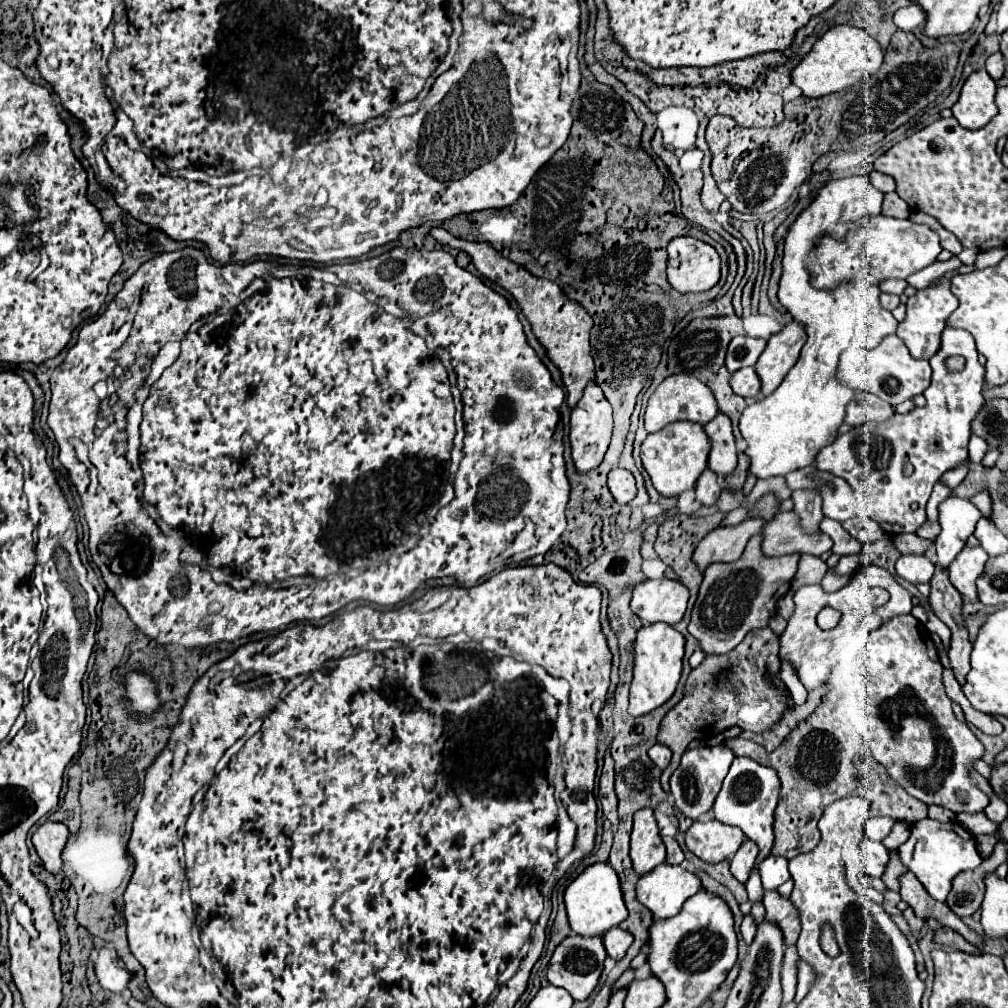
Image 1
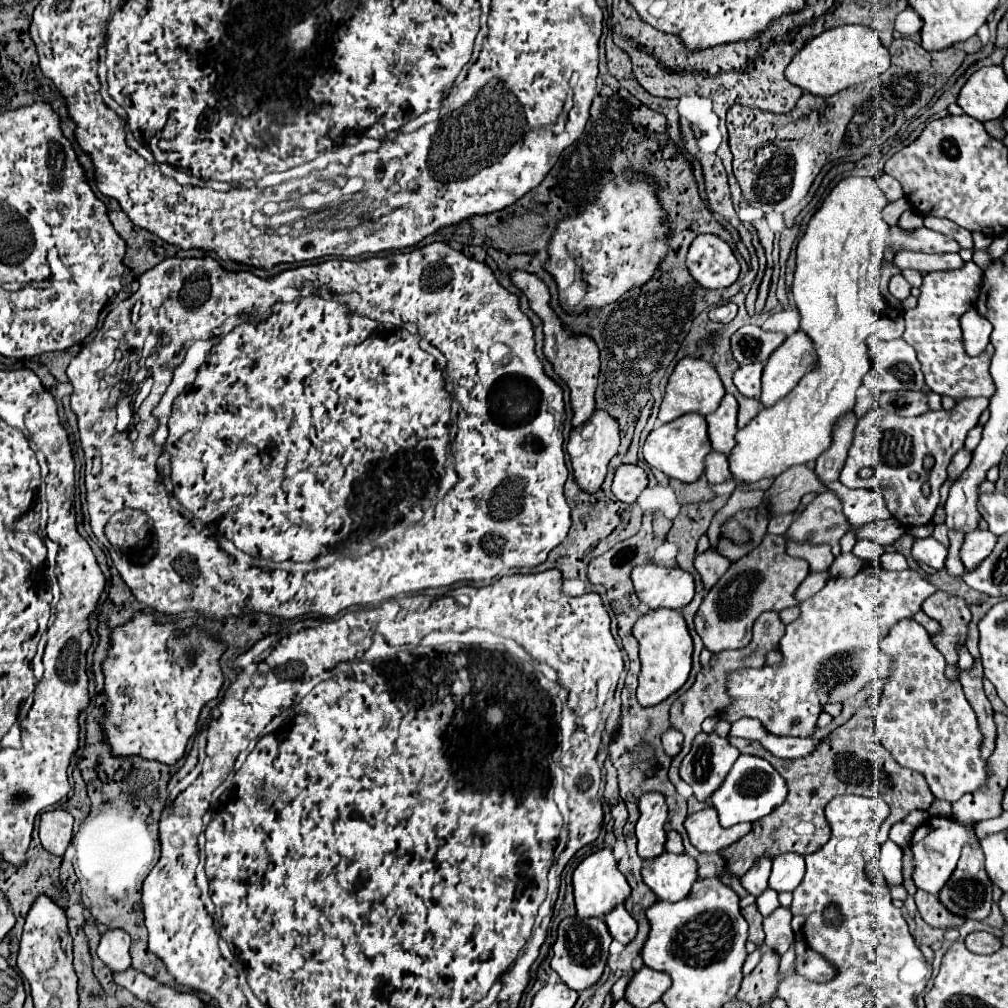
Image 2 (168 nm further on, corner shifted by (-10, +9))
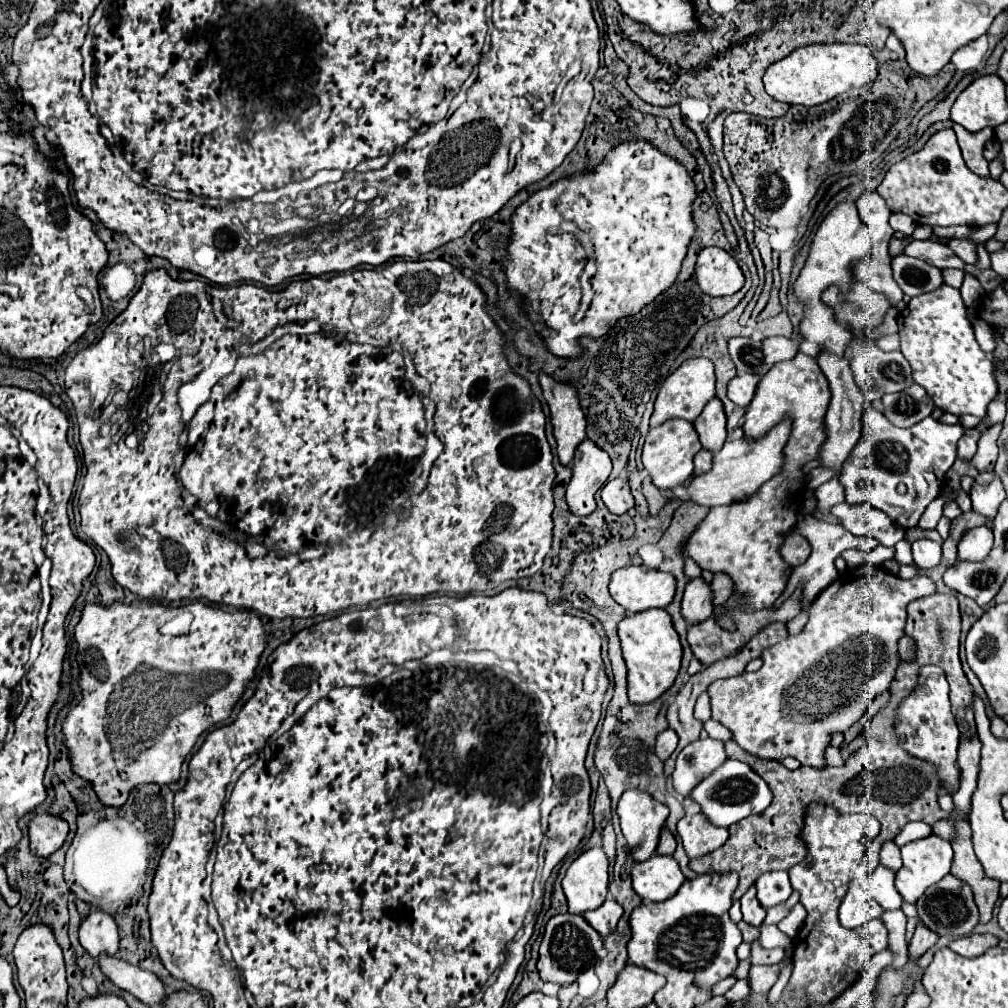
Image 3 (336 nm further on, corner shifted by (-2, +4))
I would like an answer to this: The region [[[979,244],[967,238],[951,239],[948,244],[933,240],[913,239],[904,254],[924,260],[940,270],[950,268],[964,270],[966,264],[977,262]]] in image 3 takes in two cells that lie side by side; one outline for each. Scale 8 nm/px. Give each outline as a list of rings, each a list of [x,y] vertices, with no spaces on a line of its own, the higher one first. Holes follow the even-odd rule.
[[[967,238],[951,239],[948,244],[953,252],[960,256],[966,264],[975,264],[977,262],[977,246],[979,244]]]
[[[913,239],[913,242],[906,246],[904,254],[919,260],[924,260],[940,270],[950,268],[964,270],[965,262],[960,256],[953,252],[949,245],[933,240]]]

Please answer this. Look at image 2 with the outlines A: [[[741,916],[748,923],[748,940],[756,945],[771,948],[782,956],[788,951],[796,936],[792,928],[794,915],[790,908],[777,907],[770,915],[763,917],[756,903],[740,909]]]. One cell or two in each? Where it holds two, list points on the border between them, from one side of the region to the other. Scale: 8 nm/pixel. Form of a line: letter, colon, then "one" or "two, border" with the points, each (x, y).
A: two, border (764, 917), (762, 920), (763, 945)

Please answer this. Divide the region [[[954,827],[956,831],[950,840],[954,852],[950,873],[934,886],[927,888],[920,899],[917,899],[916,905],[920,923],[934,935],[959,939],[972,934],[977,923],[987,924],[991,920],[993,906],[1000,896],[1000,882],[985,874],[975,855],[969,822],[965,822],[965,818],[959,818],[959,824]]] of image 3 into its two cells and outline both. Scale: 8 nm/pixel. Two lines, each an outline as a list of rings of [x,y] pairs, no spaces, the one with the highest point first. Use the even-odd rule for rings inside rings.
[[[965,818],[954,825],[956,831],[950,844],[954,856],[950,874],[971,887],[979,912],[979,923],[987,924],[993,915],[993,906],[1000,896],[1000,882],[987,876],[972,846],[972,830]]]
[[[950,873],[934,886],[927,888],[920,899],[917,899],[916,905],[920,923],[940,937],[959,939],[972,934],[973,928],[979,923],[979,912],[971,887]]]

